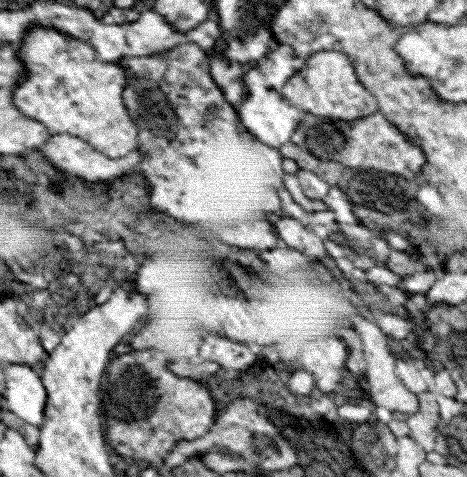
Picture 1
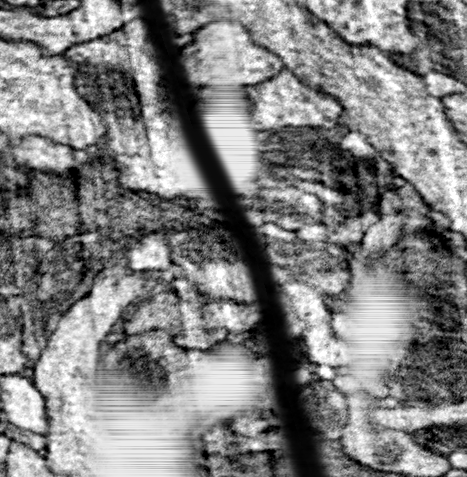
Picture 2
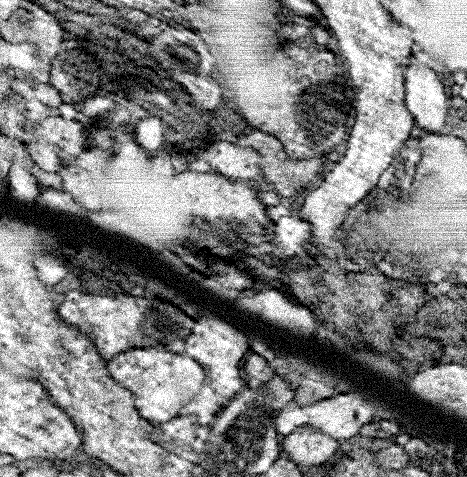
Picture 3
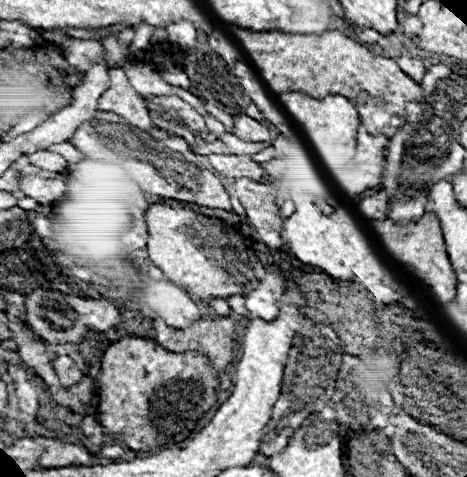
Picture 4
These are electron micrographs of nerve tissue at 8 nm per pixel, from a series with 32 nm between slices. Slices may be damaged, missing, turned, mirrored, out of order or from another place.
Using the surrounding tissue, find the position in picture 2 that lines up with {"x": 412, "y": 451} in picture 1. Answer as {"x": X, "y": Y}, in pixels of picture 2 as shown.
{"x": 364, "y": 401}

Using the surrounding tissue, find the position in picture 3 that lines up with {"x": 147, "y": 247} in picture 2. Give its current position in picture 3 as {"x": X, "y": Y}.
{"x": 297, "y": 243}

